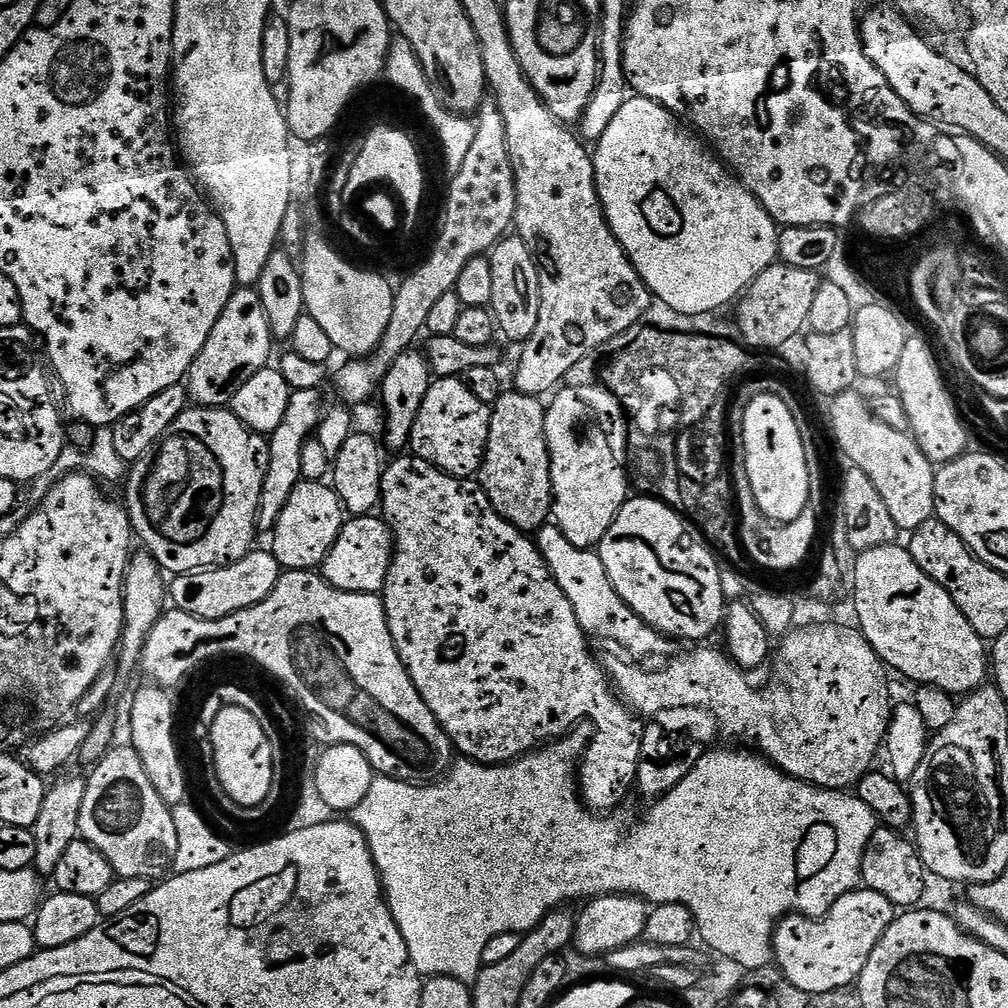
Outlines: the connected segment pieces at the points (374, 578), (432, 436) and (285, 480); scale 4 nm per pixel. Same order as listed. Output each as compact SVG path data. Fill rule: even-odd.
M369 514L345 519L330 554L326 554L322 575L326 582L330 582L338 590L383 593L393 551L392 531L379 515Z
M460 378L433 379L426 398L422 398L418 422L414 422L410 452L411 455L430 462L450 476L472 478L479 473L484 461L492 409L478 398L474 398L471 387L464 383Z
M302 390L293 392L290 406L286 406L286 414L278 430L274 430L268 441L268 469L266 478L262 482L260 495L260 509L256 512L256 526L261 533L271 533L272 527L278 522L278 514L282 514L282 506L294 494L294 486L298 486L302 479L302 446L315 433L320 424L322 411L321 393L317 390Z

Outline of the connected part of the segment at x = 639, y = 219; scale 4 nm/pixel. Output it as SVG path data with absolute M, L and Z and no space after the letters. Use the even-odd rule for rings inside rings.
M638 95L629 98L622 106L622 110L618 110L618 114L610 122L610 126L606 126L606 134L602 134L602 138L595 141L592 165L596 171L596 189L600 195L600 205L604 208L604 216L608 219L608 225L614 238L618 238L622 250L626 250L634 270L638 270L638 274L642 278L642 282L646 282L649 292L659 303L661 300L670 311L677 312L680 316L704 316L707 312L716 312L719 308L726 307L732 299L733 303L737 297L747 292L758 278L758 274L762 274L762 270L777 263L780 233L776 221L756 201L755 196L736 179L735 175L681 123L678 117L673 112L665 110L658 102Z

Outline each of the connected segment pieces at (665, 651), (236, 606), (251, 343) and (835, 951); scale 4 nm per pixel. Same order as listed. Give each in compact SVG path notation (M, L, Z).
M552 522L545 524L535 533L534 543L542 554L544 565L550 570L553 580L558 582L562 594L570 598L570 606L574 606L574 614L582 630L593 641L609 640L610 643L617 644L622 651L629 652L624 654L640 662L647 661L644 660L647 656L668 658L673 655L673 641L664 633L651 628L641 616L634 614L634 610L620 597L618 590L614 590L606 574L606 566L602 566L599 551L574 546L574 542L570 542L566 534L562 534L562 530Z
M253 550L246 554L246 558L221 568L206 568L202 572L173 575L167 581L166 596L172 608L182 610L186 614L194 614L194 618L226 618L238 610L246 610L262 602L262 598L266 598L266 594L274 590L281 571L281 566L271 550Z
M240 286L233 292L230 302L226 302L226 310L214 322L214 330L210 330L210 338L206 338L206 346L194 358L186 377L189 401L202 408L223 408L231 405L234 394L258 370L269 367L272 356L274 337L266 311L262 306L262 298L252 286Z
M860 886L838 898L838 902L819 919L799 914L786 916L776 925L776 935L772 937L775 967L780 967L787 983L808 993L809 997L855 985L874 946L878 946L882 934L886 934L897 915L897 909L882 898L882 894Z

